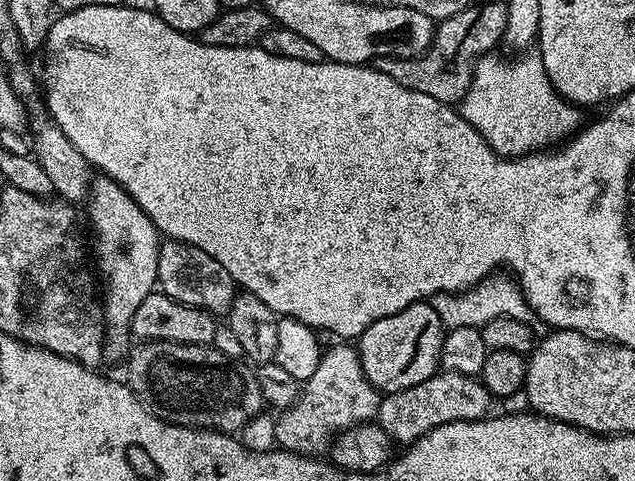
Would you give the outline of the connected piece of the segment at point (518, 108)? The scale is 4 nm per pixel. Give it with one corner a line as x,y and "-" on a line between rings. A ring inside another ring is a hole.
491,52
478,59
472,84
461,100
460,112
497,154
518,158
521,154
557,147
583,125
583,111
554,91
537,53
523,53
515,57
518,59
514,63
505,62
496,55

